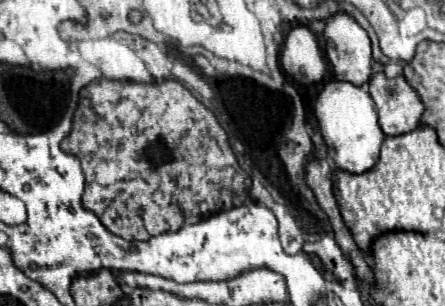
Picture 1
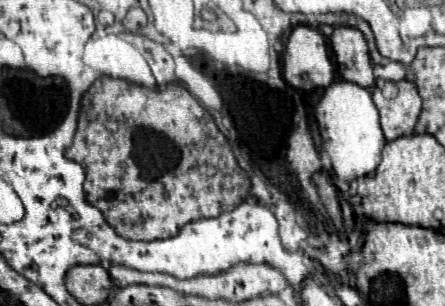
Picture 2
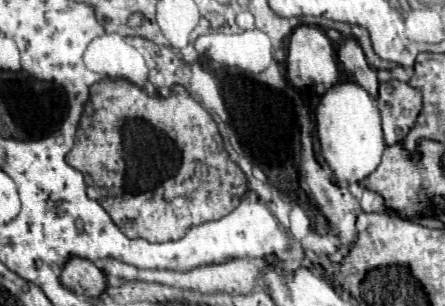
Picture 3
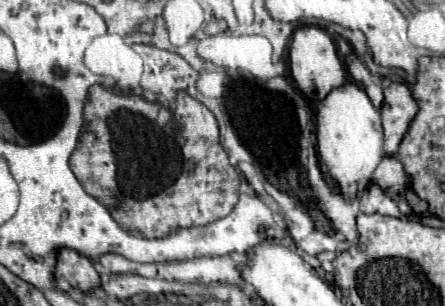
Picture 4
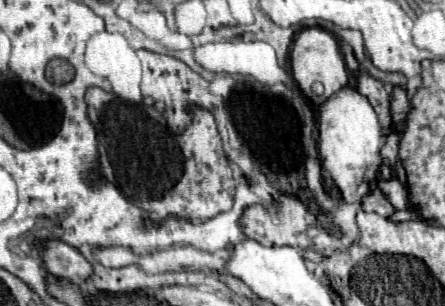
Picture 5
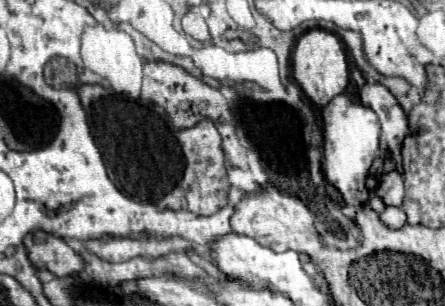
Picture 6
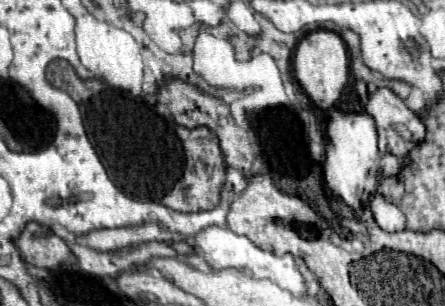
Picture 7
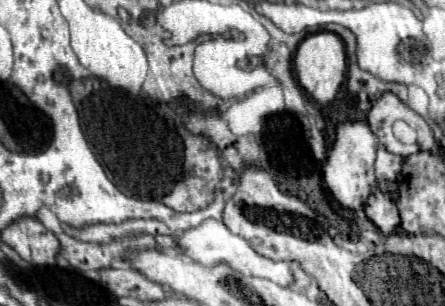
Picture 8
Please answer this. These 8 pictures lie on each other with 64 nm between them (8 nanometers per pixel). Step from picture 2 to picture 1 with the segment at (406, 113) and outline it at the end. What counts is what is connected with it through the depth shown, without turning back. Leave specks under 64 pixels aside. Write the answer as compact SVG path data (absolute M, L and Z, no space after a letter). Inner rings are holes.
M374 74L368 86L386 136L400 136L418 126L424 106L404 76L390 80L384 74Z

